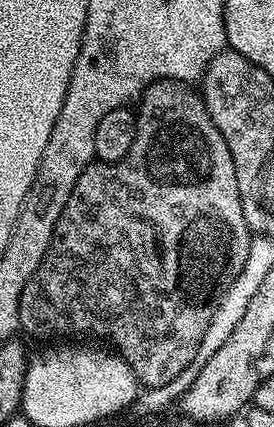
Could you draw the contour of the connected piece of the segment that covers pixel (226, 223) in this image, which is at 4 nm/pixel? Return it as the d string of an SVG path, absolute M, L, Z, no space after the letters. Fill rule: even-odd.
M160 78L141 93L139 105L141 107L136 107L135 110L137 135L127 156L117 162L94 160L85 167L79 180L75 180L75 188L71 188L71 196L67 196L67 204L63 204L63 212L59 212L53 239L44 247L43 257L36 263L31 280L27 280L23 296L19 296L19 320L20 329L26 330L33 338L53 338L56 334L94 334L97 338L109 338L108 345L133 370L138 383L148 388L175 380L175 376L179 376L179 372L183 372L183 368L187 368L187 364L195 360L195 352L199 352L199 340L203 340L203 332L207 332L207 324L211 324L211 316L215 316L219 300L225 295L235 276L243 272L243 264L247 264L251 231L243 216L239 184L235 180L235 164L231 160L227 140L223 140L219 128L215 128L200 93L192 85Z

